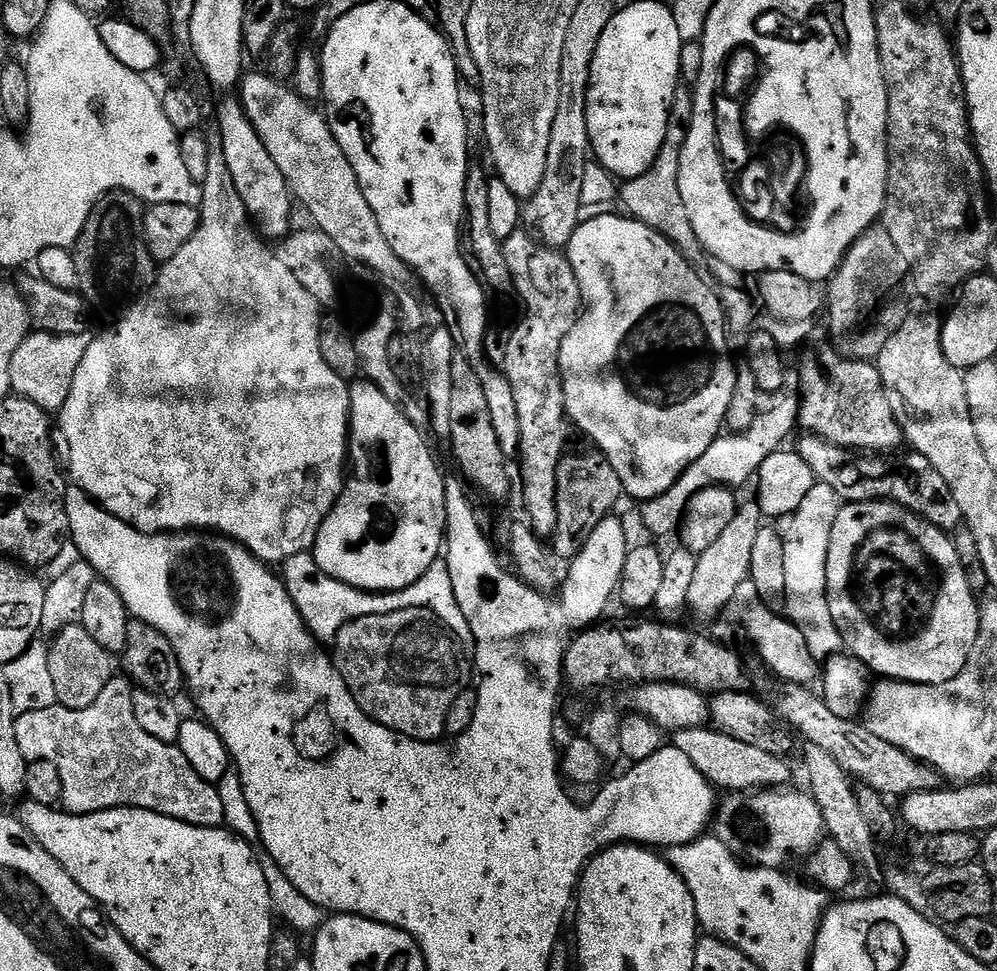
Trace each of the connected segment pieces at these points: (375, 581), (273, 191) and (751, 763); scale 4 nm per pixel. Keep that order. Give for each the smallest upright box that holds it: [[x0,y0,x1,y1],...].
[[314,379,448,592],[214,99,294,241],[674,726,788,793]]

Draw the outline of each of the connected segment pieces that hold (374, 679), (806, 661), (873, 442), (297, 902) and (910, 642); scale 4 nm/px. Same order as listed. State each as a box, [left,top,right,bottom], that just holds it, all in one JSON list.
[[330,608,474,742],[726,578,822,686],[799,339,905,454],[218,770,326,933],[826,500,980,684]]

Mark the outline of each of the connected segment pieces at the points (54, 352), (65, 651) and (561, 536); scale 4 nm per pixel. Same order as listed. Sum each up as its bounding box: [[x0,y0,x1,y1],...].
[[10,331,93,414],[48,623,113,710],[550,451,625,562]]

